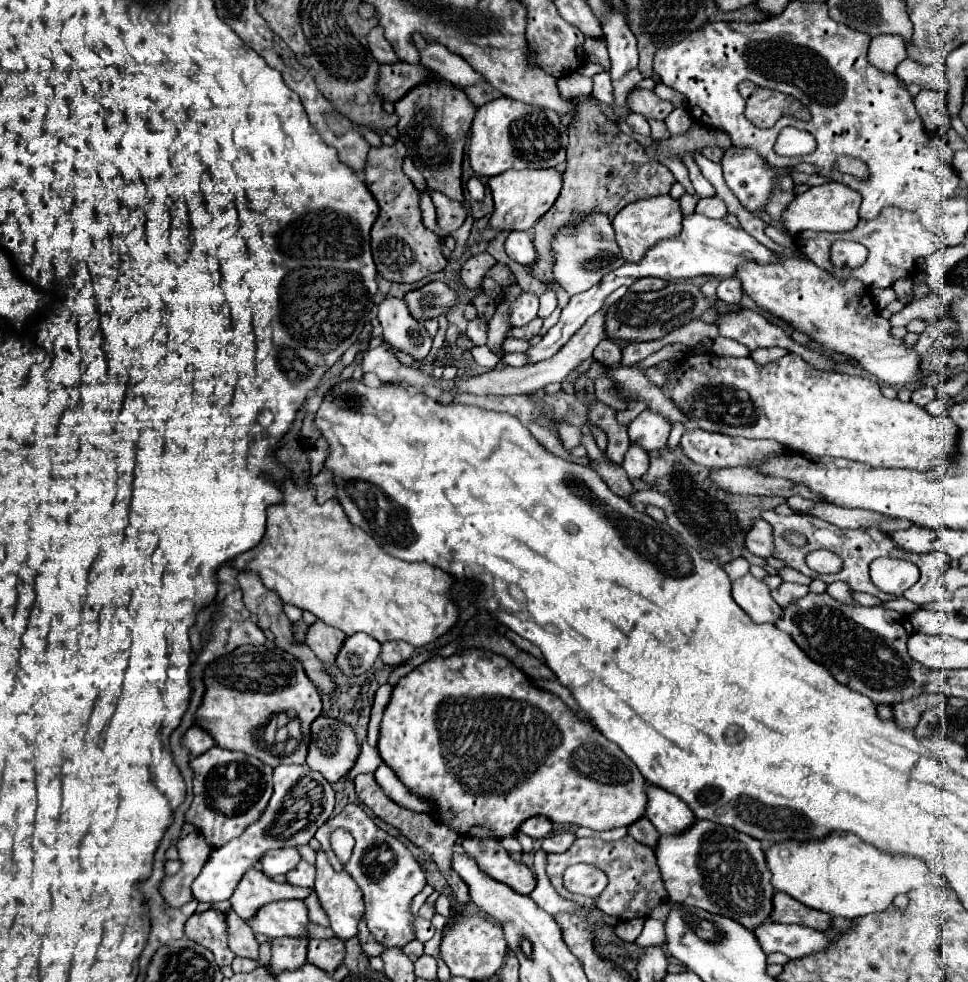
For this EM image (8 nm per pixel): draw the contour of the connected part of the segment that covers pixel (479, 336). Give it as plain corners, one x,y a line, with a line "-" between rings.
477,318
473,322
467,324
467,332
465,332
477,346
483,346
487,342
487,322

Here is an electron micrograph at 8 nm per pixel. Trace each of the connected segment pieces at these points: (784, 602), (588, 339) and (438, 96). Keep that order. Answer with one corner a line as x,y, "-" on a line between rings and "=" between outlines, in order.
783,582
779,588
771,590
771,596
773,596
773,600
775,600
781,608
787,608
793,600
803,598
807,592
809,592
809,586
801,586
801,584
=
605,310
601,312
595,312
581,328
579,332
549,360
543,360
539,364
533,364
533,366
521,366
521,368
503,368
503,370
489,370
489,372
483,372
483,374
477,374
477,376
471,376
467,380
461,380
457,384
457,388
449,394
449,400
453,400
457,394
477,394
477,396
485,396
485,394
495,394
495,396
509,396
509,394
529,394
529,392
535,392
535,390
541,390
545,388
547,384
551,382
561,382
577,364
581,364
583,360
591,358
593,356
593,350
599,342
607,340
607,332
605,332
=
439,76
437,80
413,88
405,98
395,102
395,112
399,116
399,140
407,146
415,168
423,174
427,186
443,192
447,198
463,202
461,188
461,162
463,148
467,142
467,132
475,116
475,106
469,102
465,92

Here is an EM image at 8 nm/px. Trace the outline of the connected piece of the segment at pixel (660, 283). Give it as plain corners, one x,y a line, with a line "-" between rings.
649,276
649,278
641,278
635,284
631,284
631,290
633,292
651,292
651,290
661,290
665,286
667,286
665,280
657,280
657,278

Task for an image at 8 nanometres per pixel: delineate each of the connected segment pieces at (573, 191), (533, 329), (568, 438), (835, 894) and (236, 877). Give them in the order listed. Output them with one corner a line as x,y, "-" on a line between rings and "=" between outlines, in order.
581,100
577,102
579,110
573,116
569,124
569,144
567,144
567,170
563,174
563,190
557,198
557,202
551,206
551,210
535,224
535,246
541,246
541,260
537,268
537,278
547,280
557,290
559,308
563,308
569,300
569,296
555,284
551,278
549,268
553,266
553,252
551,252
551,240
557,228
569,224
571,220
581,220
589,212
603,212
609,218
615,218
615,214
625,208
627,204
651,198
659,194
669,194
671,186
675,184
673,174
667,166
659,164
657,160
651,160
643,146
627,136
621,134
615,122
609,122
597,102
593,100
=
535,318
533,324
527,324
527,326
521,326
521,328
511,328
509,334
507,334
507,338
527,338
527,340
531,340
533,336
539,334
541,324
543,324
543,320
=
559,420
559,422
557,422
557,430
559,430
559,436
561,436
563,446
565,446
567,450
571,450
573,446
579,446
579,440
581,440
581,430
579,430
579,428
571,426
571,424
565,422
565,420
=
831,832
821,842
779,842
765,856
777,892
785,892
809,908
849,920
883,912
893,904
895,896
931,882
931,870
923,860
881,852
851,832
=
281,764
273,772
275,792
261,816
261,820
249,824
245,832
233,838
223,848
213,848
205,868
193,882
193,896
197,902
219,902
229,900
233,890
237,888
241,876
261,860
261,856
269,850
279,850
287,846
309,844
315,832
331,818
335,808
335,792
331,784
309,766
297,764

